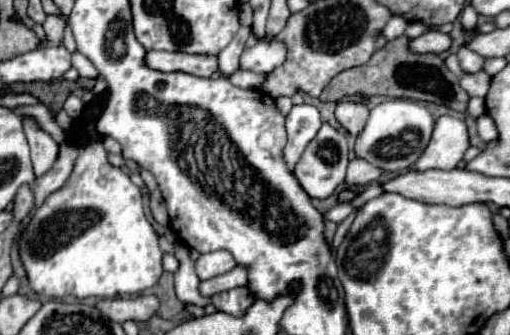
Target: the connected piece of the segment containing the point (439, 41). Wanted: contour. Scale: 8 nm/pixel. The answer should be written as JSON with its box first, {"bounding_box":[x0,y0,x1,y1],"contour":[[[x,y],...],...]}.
{"bounding_box":[410,31,450,53],"contour":[[[438,31],[424,33],[410,41],[410,49],[416,53],[442,53],[450,47],[450,37]]]}

